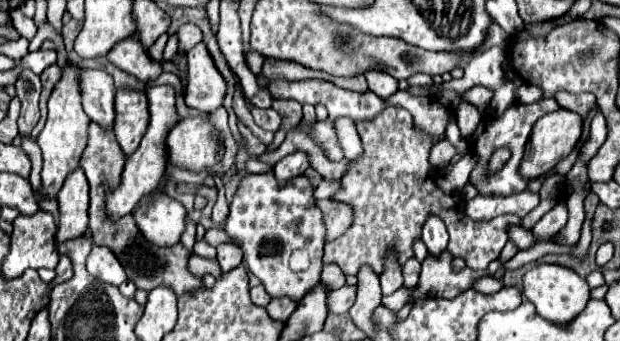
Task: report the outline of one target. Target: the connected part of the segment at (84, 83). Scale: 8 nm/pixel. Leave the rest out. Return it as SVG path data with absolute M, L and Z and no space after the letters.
M80 70L82 106L90 120L112 128L114 124L114 80L102 70Z

